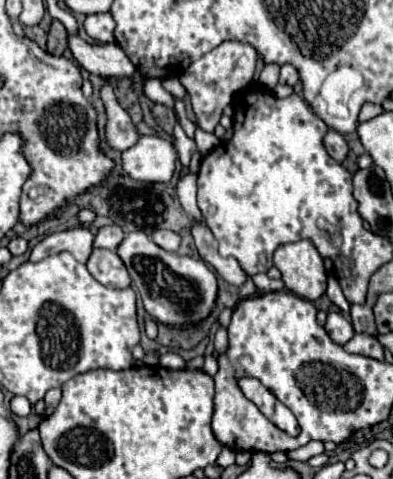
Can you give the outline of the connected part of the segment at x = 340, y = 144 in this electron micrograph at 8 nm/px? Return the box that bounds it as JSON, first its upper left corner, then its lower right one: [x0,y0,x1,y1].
[324,130,348,162]

